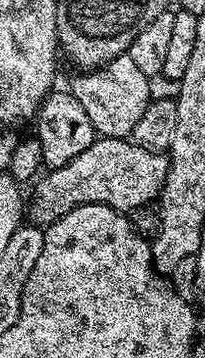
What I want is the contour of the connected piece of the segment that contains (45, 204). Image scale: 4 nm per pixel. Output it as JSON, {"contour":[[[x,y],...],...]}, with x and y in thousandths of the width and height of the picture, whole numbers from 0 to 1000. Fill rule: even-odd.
{"contour":[[[463,383],[459,399],[410,413],[371,447],[332,447],[332,458],[244,475],[229,497],[180,500],[166,556],[137,564],[141,617],[220,637],[410,570],[507,570],[580,592],[659,587],[746,567],[790,539],[824,466],[805,427],[678,408],[649,391]]]}

